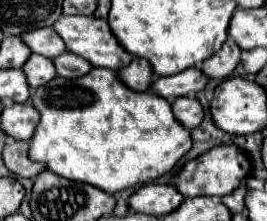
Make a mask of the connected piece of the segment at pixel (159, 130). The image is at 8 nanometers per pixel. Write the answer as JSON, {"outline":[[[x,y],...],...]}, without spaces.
{"outline":[[[98,67],[78,79],[54,77],[48,85],[32,91],[30,99],[40,111],[40,125],[30,139],[30,159],[44,163],[60,177],[90,183],[106,193],[144,185],[170,173],[192,147],[190,131],[184,129],[180,121],[174,121],[172,105],[164,97],[128,89],[112,69]]]}

